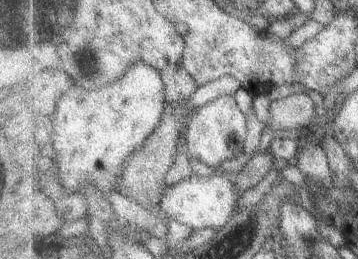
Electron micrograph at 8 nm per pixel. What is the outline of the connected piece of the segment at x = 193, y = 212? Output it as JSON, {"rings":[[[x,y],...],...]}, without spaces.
{"rings":[[[214,173],[210,176],[194,174],[165,189],[159,206],[170,219],[190,226],[193,231],[208,228],[223,229],[232,218],[235,218],[235,214],[243,210],[242,192],[236,179],[228,180]]]}

